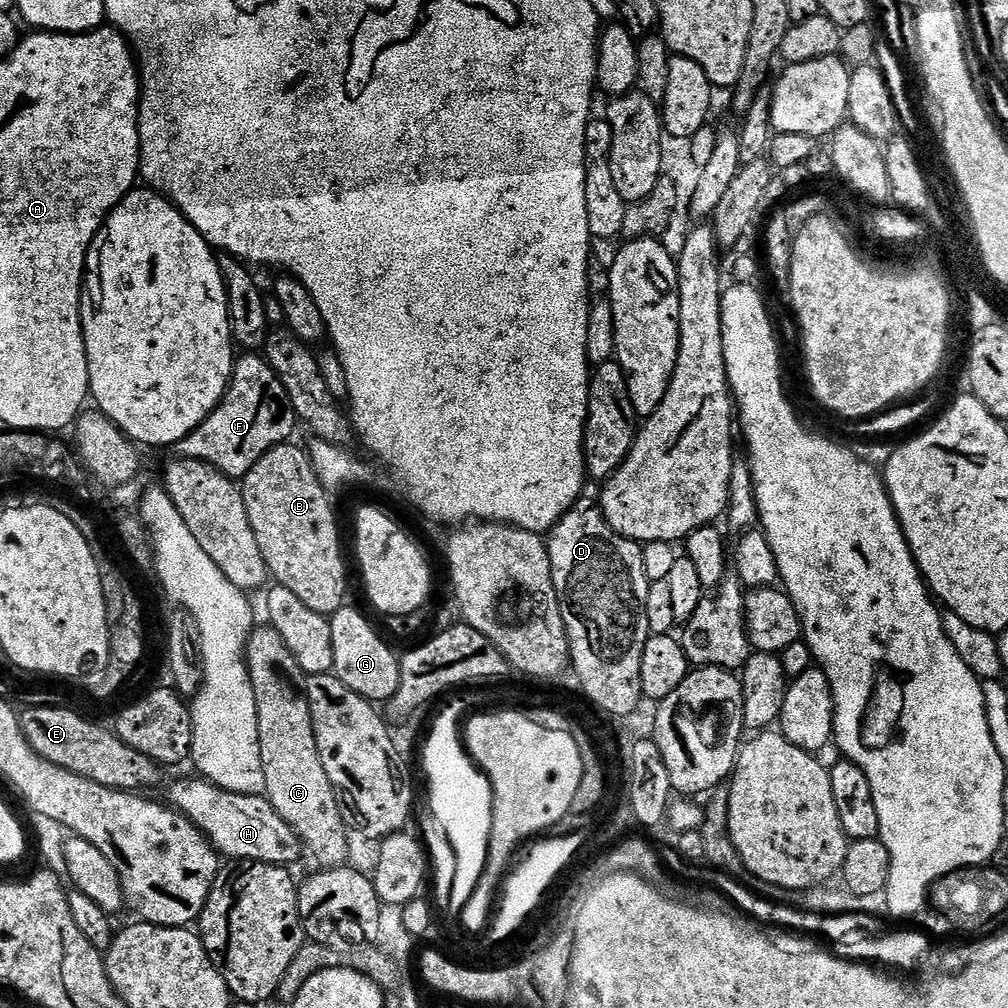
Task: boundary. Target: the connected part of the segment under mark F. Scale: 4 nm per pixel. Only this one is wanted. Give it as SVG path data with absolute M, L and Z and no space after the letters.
M244 354L235 361L232 367L232 378L225 390L220 404L196 429L178 445L179 455L189 460L201 460L217 468L230 479L240 482L253 466L274 446L289 443L293 439L292 431L298 427L294 406L287 396L286 388L276 376L265 357L260 354Z

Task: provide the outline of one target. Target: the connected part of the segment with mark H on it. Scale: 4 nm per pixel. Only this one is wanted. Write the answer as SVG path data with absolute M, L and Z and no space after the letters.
M180 780L168 792L167 803L188 817L202 830L205 838L221 857L228 856L232 862L255 862L257 864L279 864L293 866L302 856L300 836L274 810L268 797L261 794L251 796L220 788L210 780Z

